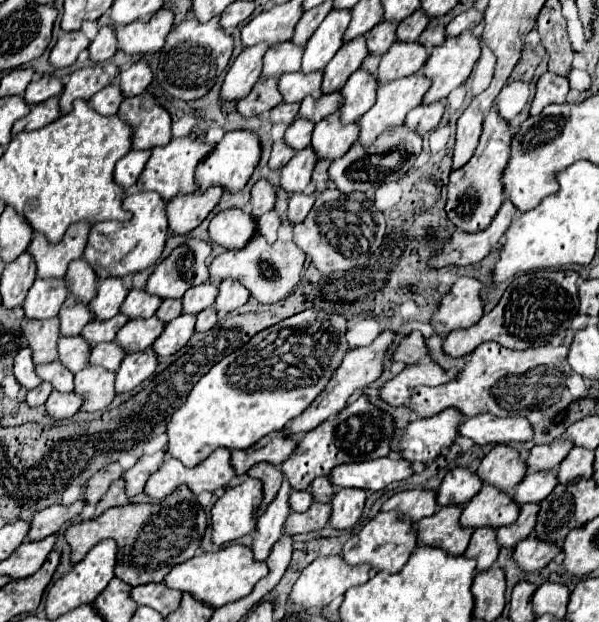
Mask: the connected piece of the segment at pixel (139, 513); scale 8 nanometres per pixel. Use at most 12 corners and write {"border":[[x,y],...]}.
{"border":[[181,486],[71,524],[77,564],[115,540],[115,576],[161,582],[195,556],[205,510]]}

